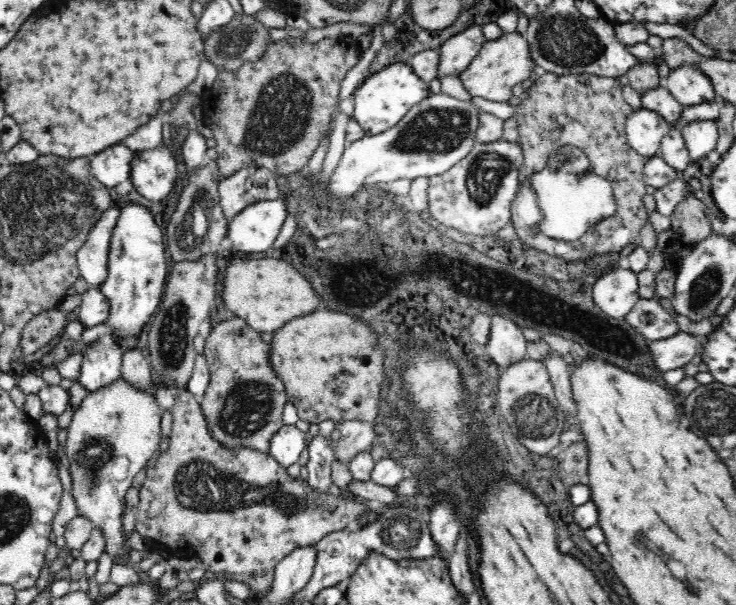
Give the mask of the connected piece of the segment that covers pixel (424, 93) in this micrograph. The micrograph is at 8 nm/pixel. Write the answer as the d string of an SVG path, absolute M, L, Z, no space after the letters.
M395 62L365 78L355 94L354 116L367 136L380 134L396 126L412 106L424 101L430 94L429 83L422 80L409 64Z

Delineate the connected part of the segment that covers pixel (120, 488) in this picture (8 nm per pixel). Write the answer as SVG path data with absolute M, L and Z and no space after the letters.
M120 378L111 386L84 398L71 416L64 444L77 516L88 519L92 529L99 531L103 538L102 550L116 565L133 567L139 580L152 583L156 580L130 562L132 549L126 545L128 535L123 514L125 494L136 474L158 448L161 416L154 394L140 393Z

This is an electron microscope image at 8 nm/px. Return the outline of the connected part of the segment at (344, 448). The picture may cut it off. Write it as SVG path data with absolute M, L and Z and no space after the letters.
M350 420L338 426L341 437L333 444L336 462L348 464L353 457L366 451L373 443L374 427L372 423Z

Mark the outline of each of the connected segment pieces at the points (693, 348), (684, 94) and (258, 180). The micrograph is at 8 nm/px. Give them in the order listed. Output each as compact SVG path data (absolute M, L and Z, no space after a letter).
M684 332L664 340L650 341L649 346L656 368L663 372L682 368L699 354L699 338Z
M682 66L670 71L666 77L666 86L684 107L718 100L710 79L704 76L701 70L691 66Z
M250 167L238 170L238 172L219 181L217 183L217 191L224 218L231 221L235 214L238 214L248 205L255 202L278 199L280 190L278 190L275 175L274 172L264 167Z

